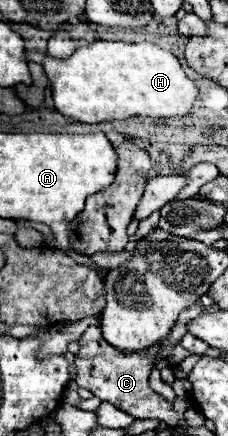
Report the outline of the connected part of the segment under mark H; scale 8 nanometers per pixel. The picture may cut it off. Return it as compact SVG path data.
M95 40L91 44L79 46L71 58L55 60L45 56L43 70L51 82L51 94L55 108L75 120L75 122L105 122L105 120L125 120L131 116L149 116L149 118L167 118L189 114L197 98L197 86L189 80L179 64L179 60L155 46L153 42L121 42L121 40Z

